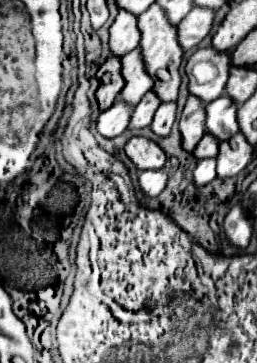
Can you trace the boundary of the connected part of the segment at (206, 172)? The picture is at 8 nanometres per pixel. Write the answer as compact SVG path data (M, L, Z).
M202 159L194 169L194 183L206 185L216 177L216 159Z

